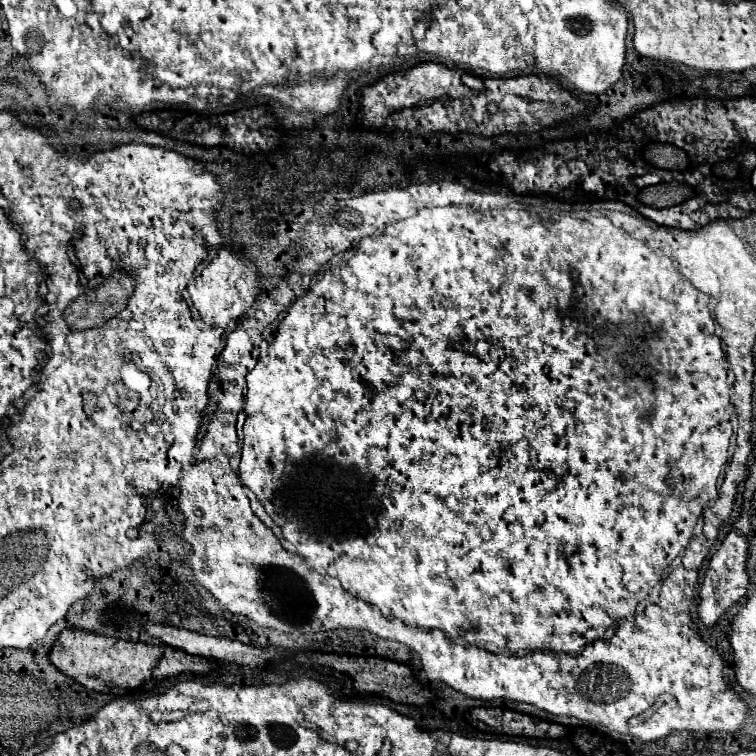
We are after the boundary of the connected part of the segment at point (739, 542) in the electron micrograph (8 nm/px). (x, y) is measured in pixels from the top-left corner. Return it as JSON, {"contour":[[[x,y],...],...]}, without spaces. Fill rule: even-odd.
{"contour":[[[744,514],[734,524],[734,528],[728,532],[728,536],[724,538],[718,552],[710,558],[704,582],[700,586],[700,604],[698,604],[698,616],[700,616],[700,622],[704,626],[714,626],[720,620],[722,614],[726,614],[740,598],[746,596],[748,586],[750,586],[750,578],[748,578],[748,572],[746,572],[748,538],[750,538],[750,522],[748,522],[748,516]],[[736,528],[744,528],[744,534]]]}

